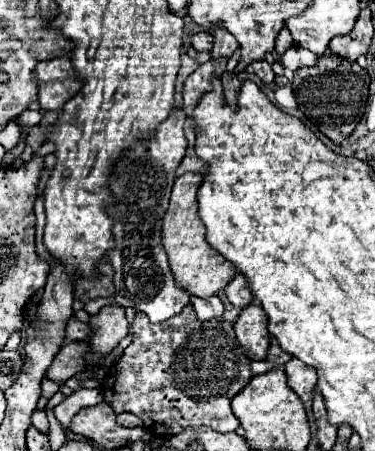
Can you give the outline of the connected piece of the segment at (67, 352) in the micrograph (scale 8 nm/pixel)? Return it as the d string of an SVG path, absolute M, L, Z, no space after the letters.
M73 341L61 347L61 351L55 355L53 363L47 369L47 377L59 385L63 381L71 379L73 375L83 371L83 357L89 351L89 345L83 341Z

